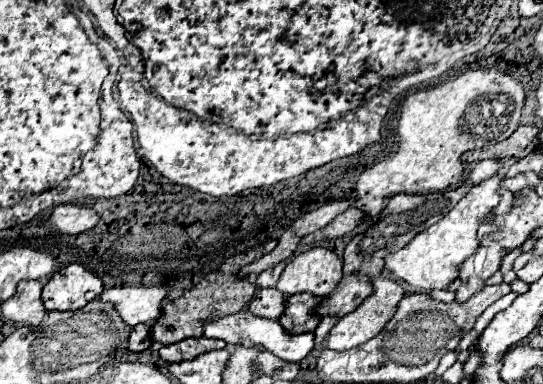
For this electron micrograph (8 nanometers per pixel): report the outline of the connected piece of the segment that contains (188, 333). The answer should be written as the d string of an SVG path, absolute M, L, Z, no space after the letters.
M268 240L264 244L248 248L248 254L244 254L244 256L240 254L238 258L236 256L228 258L218 270L214 270L214 284L198 284L198 286L186 290L180 298L168 302L162 308L162 316L152 326L152 334L150 334L152 340L168 346L168 344L176 344L176 342L180 342L184 338L200 338L202 332L204 332L204 324L206 322L212 322L216 318L222 318L222 316L228 316L228 314L236 314L238 310L242 310L254 298L256 288L246 278L238 280L236 274L238 274L242 264L246 264L246 262L250 264L250 262L258 260L262 254L270 252L274 246L276 246L276 240Z

